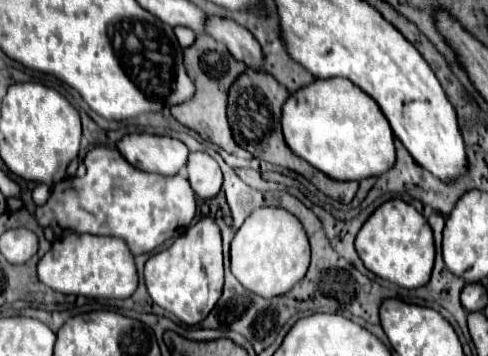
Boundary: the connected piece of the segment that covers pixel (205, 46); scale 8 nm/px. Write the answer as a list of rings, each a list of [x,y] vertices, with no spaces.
[[[199,36],[193,46],[185,48],[185,64],[187,64],[187,74],[191,76],[191,80],[195,80],[197,92],[191,100],[187,100],[187,104],[179,104],[179,108],[171,108],[171,114],[175,116],[175,120],[179,120],[183,126],[195,130],[203,140],[209,140],[209,142],[221,146],[229,154],[251,160],[253,156],[235,144],[231,128],[229,128],[229,120],[227,120],[229,88],[247,70],[247,66],[239,64],[231,56],[231,52],[227,52],[227,48],[223,44],[219,44],[217,40],[213,40],[211,36]]]

